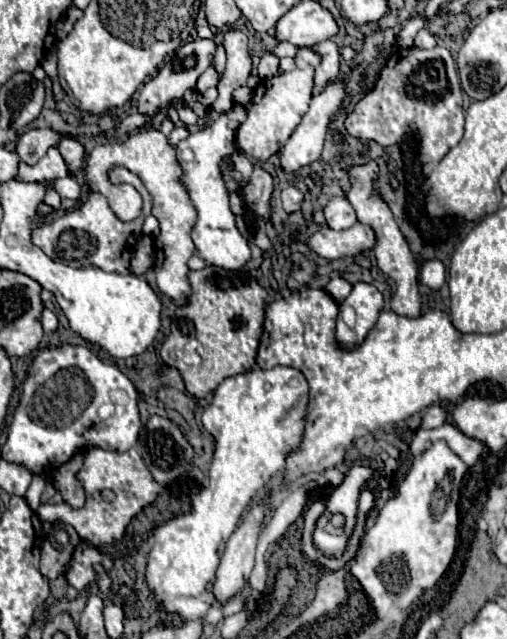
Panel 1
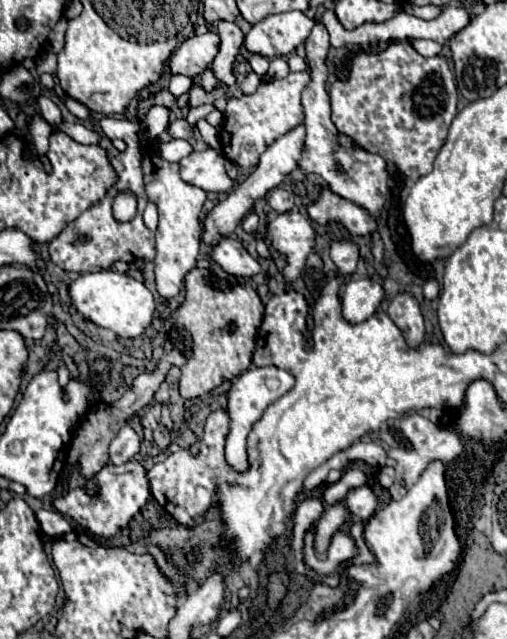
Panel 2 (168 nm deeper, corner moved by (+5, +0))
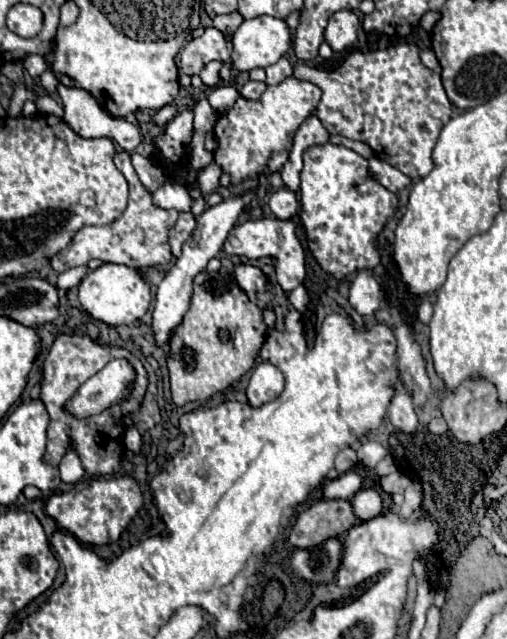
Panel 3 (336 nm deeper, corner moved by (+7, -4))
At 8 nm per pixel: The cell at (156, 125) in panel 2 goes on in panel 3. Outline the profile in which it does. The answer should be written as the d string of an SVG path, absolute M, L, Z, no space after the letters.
M167 104L163 110L159 110L159 112L153 116L153 120L155 120L155 124L163 126L163 124L167 124L175 114L177 114L177 108L175 108L173 104Z

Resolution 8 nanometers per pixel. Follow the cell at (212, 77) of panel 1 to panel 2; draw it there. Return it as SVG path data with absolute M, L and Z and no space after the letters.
M193 82L193 86L191 86L191 90L189 90L189 104L191 106L201 106L201 104L211 104L211 102L215 102L217 98L222 95L225 95L227 89L225 87L219 87L213 90L212 92L205 92L203 90L203 86L201 84L197 84L197 82Z

